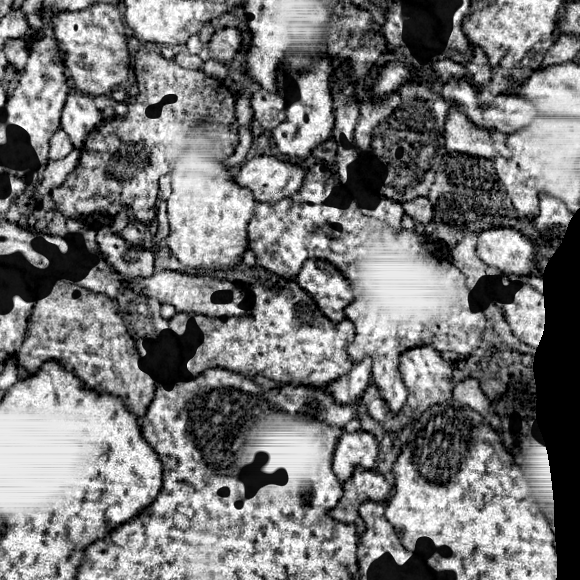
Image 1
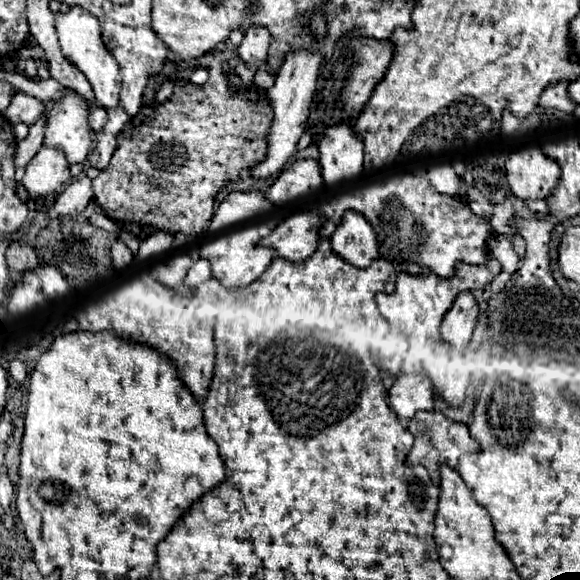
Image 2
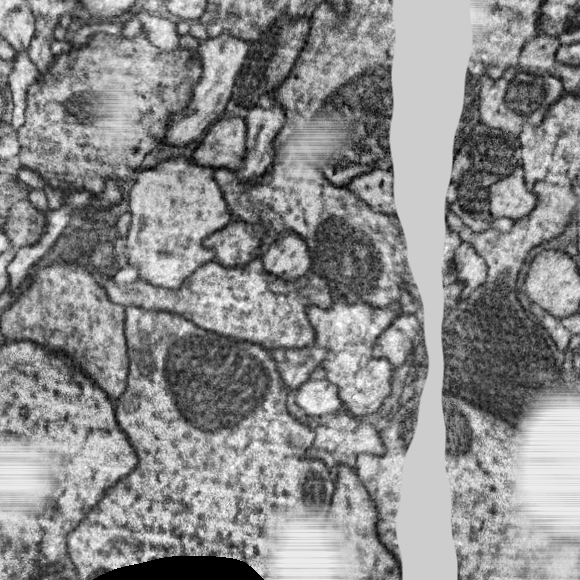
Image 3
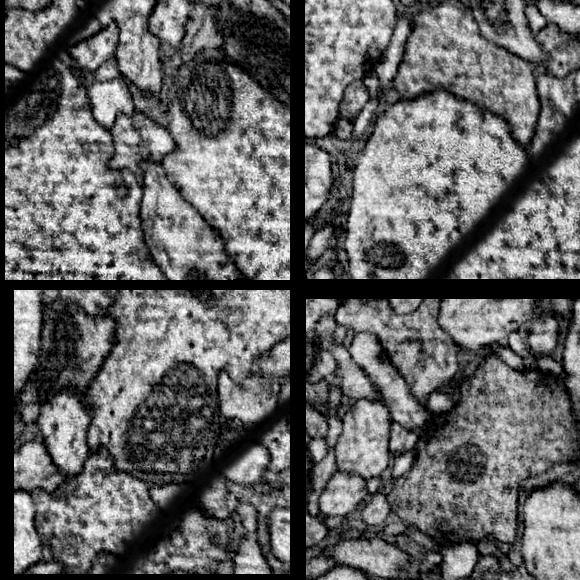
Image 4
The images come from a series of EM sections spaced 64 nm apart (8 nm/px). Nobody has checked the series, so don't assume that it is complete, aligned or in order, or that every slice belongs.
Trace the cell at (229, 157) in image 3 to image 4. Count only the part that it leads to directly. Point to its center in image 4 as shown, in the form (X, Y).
(31, 468)

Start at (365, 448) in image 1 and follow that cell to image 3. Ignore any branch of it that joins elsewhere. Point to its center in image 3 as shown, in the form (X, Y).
(316, 398)

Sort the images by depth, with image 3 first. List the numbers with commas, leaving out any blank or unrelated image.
3, 2, 4, 1

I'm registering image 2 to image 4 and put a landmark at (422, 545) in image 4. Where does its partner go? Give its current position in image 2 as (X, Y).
(120, 236)

